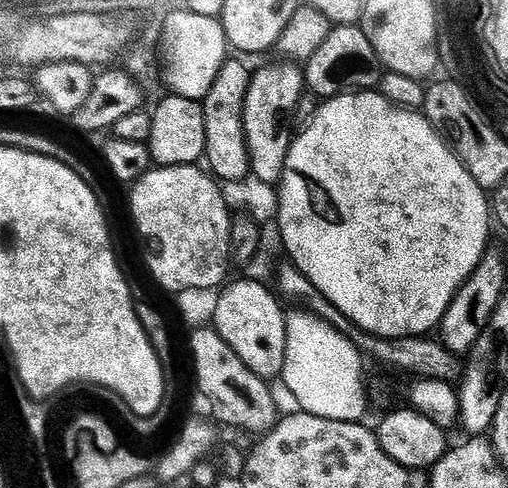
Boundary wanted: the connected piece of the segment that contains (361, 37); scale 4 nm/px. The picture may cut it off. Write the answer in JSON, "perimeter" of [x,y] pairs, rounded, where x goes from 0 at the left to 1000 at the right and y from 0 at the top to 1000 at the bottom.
{"perimeter":[[[679,49],[656,55],[634,94],[596,133],[604,186],[628,201],[675,197],[681,189],[722,189],[746,182],[752,133],[736,94],[709,53]]]}

